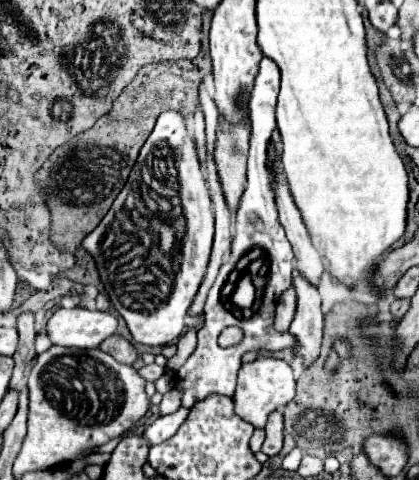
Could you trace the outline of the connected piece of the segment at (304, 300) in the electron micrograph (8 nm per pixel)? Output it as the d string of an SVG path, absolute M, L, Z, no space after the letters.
M299 272L293 274L293 288L297 292L297 310L289 332L297 338L297 354L305 364L311 364L319 356L323 336L321 296L317 288L309 284Z

